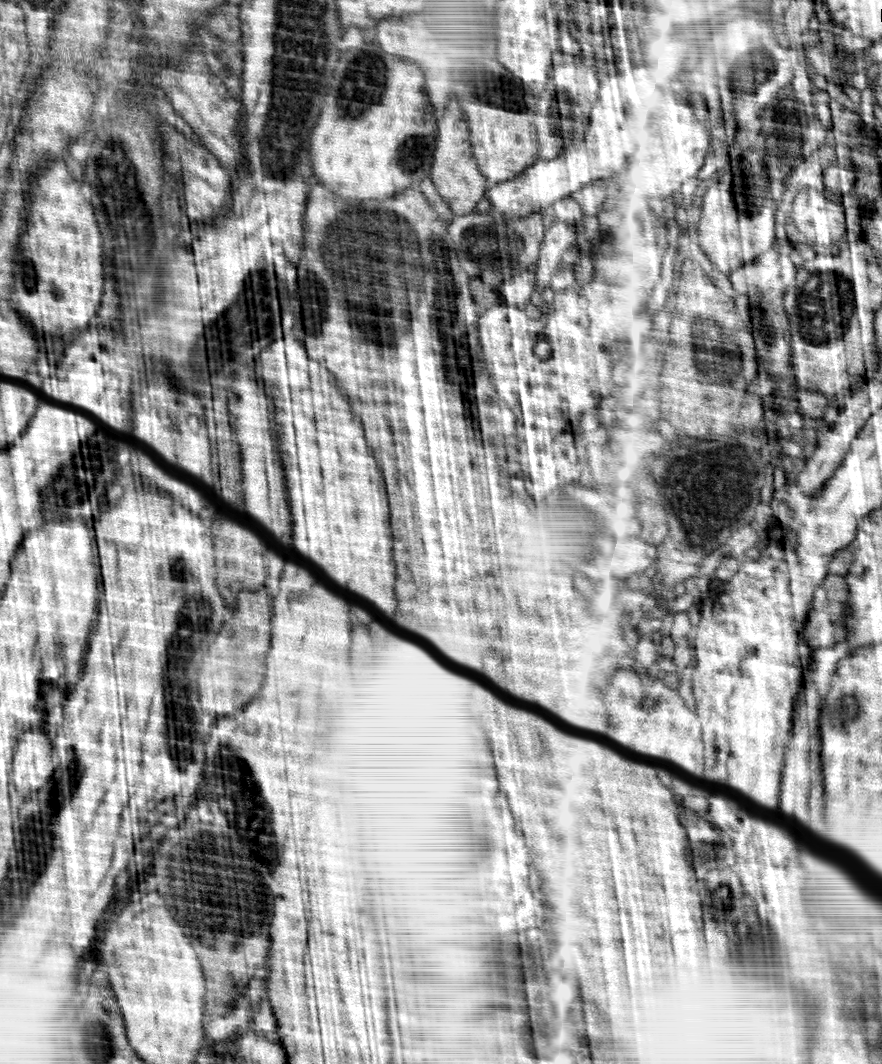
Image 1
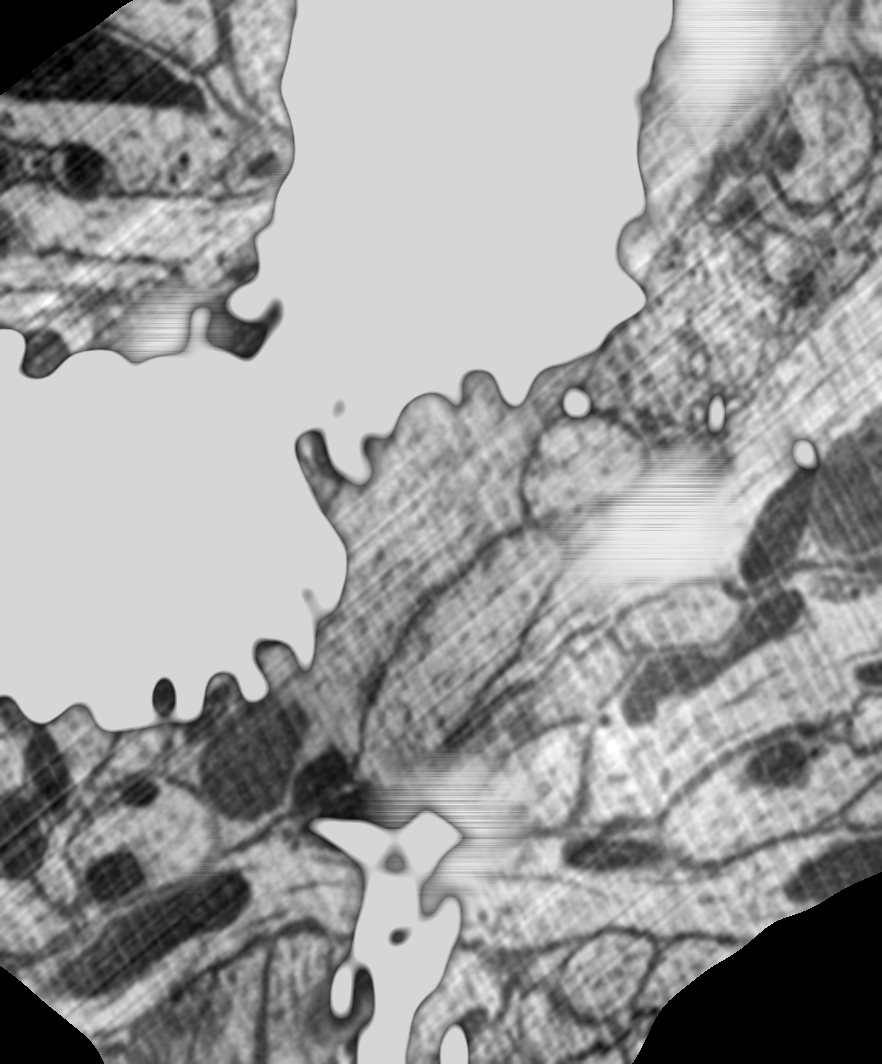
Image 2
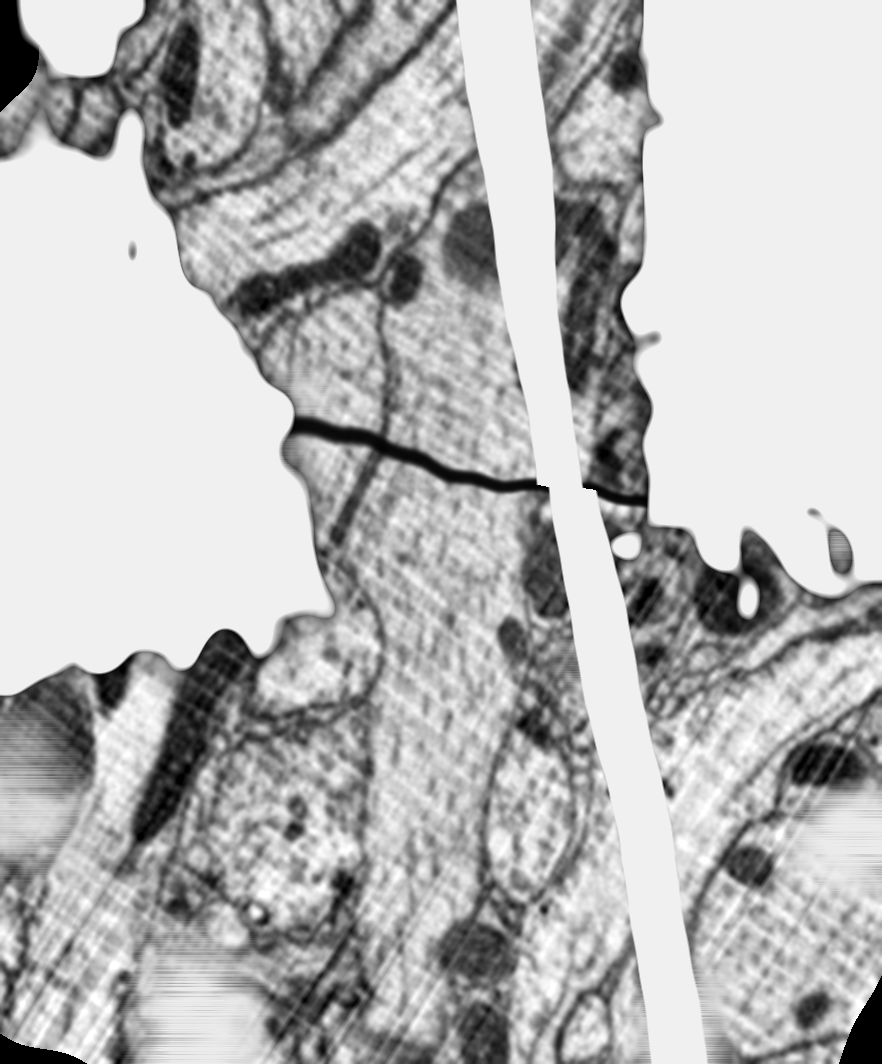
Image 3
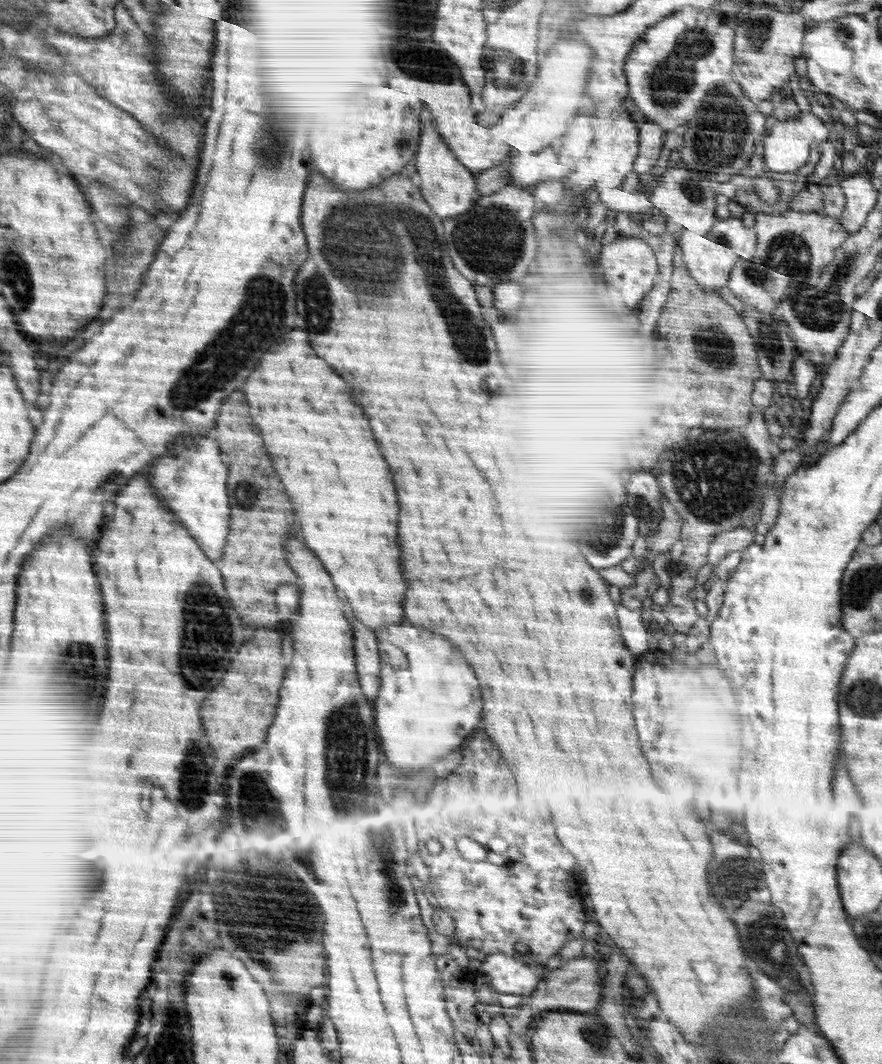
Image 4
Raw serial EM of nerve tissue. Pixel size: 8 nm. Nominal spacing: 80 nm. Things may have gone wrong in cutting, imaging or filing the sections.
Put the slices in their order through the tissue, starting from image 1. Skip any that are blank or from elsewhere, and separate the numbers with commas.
1, 2, 4, 3

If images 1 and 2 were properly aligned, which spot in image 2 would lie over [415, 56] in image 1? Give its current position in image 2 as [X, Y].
[69, 851]

